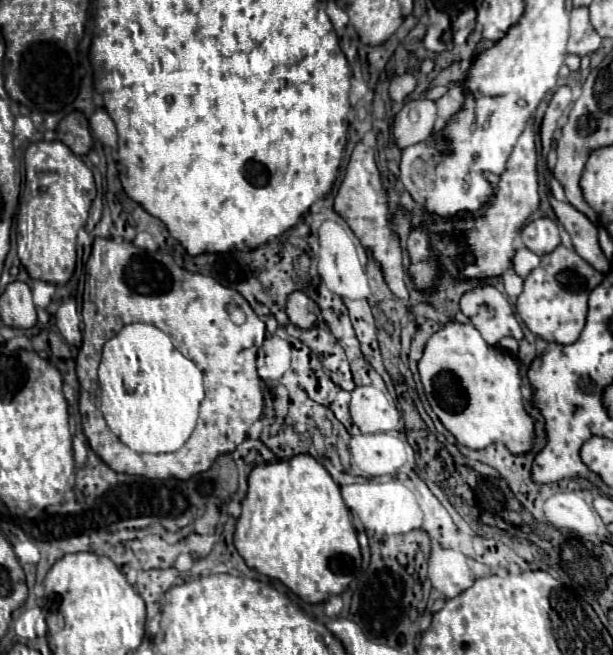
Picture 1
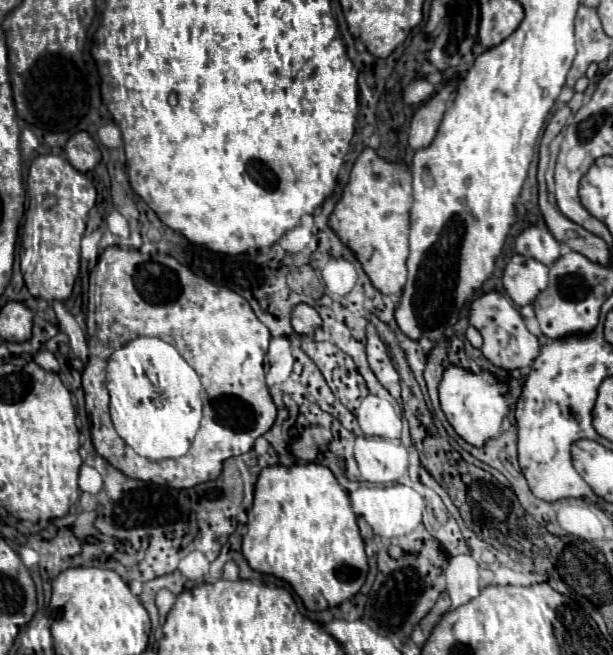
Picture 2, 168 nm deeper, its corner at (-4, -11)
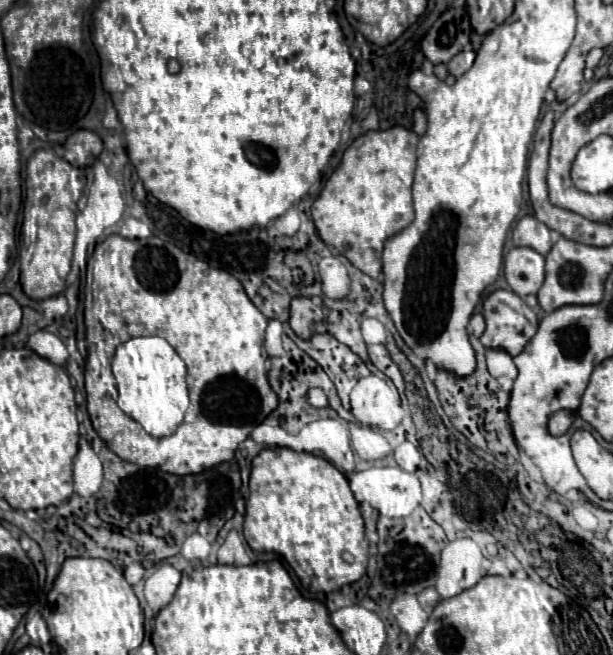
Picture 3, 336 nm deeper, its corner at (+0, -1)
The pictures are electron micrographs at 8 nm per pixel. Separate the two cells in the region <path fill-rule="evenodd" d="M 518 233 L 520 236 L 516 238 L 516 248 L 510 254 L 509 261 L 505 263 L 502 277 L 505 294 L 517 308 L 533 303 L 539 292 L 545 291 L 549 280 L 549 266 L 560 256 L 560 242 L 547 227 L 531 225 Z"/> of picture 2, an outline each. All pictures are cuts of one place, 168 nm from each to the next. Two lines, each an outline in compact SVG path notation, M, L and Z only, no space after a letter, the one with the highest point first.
M531 225L520 230L516 238L516 248L513 252L529 258L534 258L549 267L560 256L560 242L554 238L547 227Z
M512 252L503 271L505 294L517 306L533 303L539 292L545 291L549 280L549 267L526 256Z

